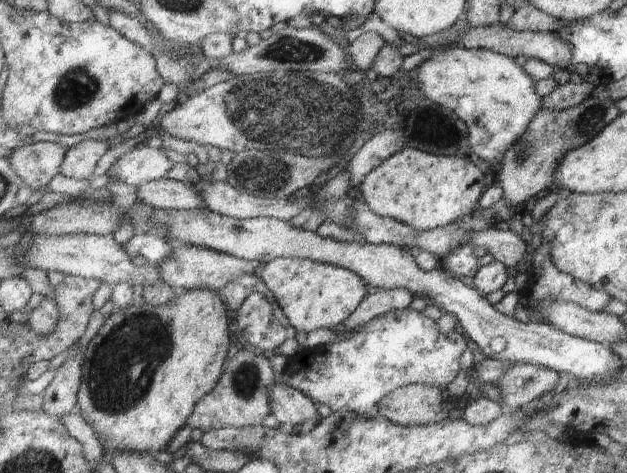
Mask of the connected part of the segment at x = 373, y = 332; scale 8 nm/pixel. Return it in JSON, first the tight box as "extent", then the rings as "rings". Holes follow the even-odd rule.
{"extent":[281,309,466,419],"rings":[[[402,309],[396,311],[394,316],[376,317],[369,323],[358,328],[358,333],[344,329],[343,324],[334,328],[333,332],[337,342],[332,345],[318,345],[314,349],[306,348],[302,360],[294,368],[294,360],[287,365],[281,374],[281,381],[287,385],[300,389],[316,403],[326,404],[332,411],[343,408],[350,409],[367,419],[378,417],[378,403],[396,389],[408,385],[428,385],[431,387],[445,388],[460,374],[460,356],[466,350],[466,338],[461,329],[454,329],[445,335],[438,330],[438,324],[422,314],[421,311]],[[351,333],[347,340],[338,342],[338,334]]]}

